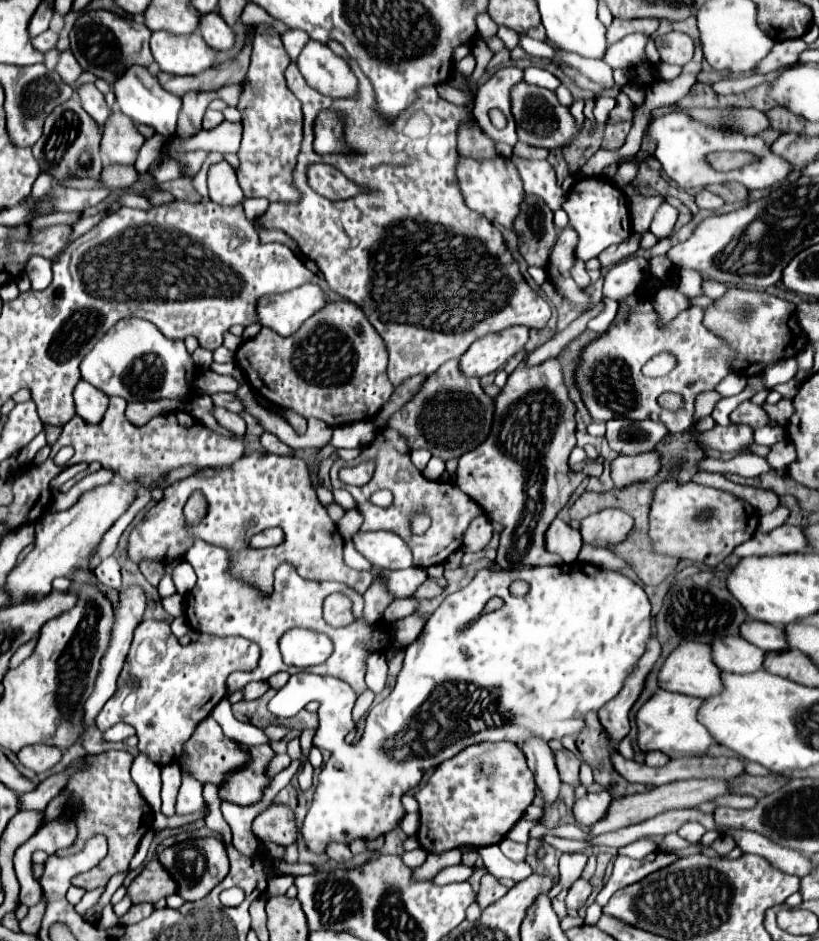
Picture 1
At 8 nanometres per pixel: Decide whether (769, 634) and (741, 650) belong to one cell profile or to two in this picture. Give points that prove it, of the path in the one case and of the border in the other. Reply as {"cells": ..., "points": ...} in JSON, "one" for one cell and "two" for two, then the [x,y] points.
{"cells":"two","points":[[739,636],[742,636],[743,639],[746,639],[749,643],[755,644],[757,647],[759,647],[759,649],[762,649],[766,652]]}

